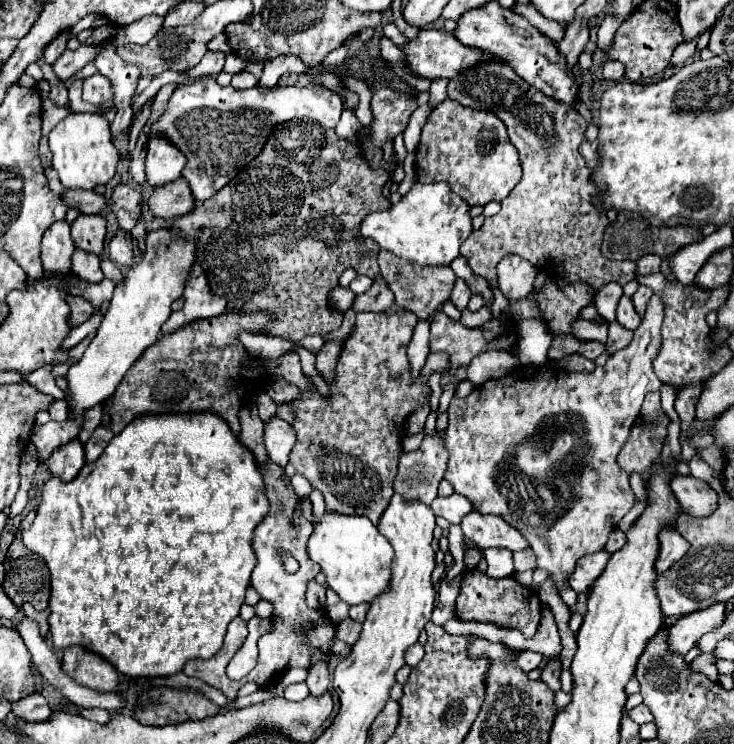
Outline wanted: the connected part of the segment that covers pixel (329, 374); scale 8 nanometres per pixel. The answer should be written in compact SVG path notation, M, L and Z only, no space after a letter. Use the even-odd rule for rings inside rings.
M334 339L334 341L326 341L324 347L318 351L316 355L316 369L320 371L320 375L328 381L328 383L336 383L336 363L338 363L338 355L344 347L346 339Z

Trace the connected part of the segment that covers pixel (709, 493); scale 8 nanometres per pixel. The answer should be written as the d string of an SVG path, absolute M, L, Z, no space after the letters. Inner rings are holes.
M676 475L672 479L672 491L676 495L676 499L680 501L684 513L692 515L692 517L704 517L710 515L712 511L716 511L716 503L718 503L718 493L702 479L696 477L684 477L684 475Z

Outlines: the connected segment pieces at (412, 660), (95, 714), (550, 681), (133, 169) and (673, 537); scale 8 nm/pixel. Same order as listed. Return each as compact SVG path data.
M414 643L412 647L408 647L408 651L404 653L404 659L410 667L416 667L420 663L420 659L424 657L424 647L420 643Z
M76 707L80 715L84 718L92 721L96 721L100 724L106 724L109 721L110 714L108 711L100 708L92 709L82 709L81 707Z
M560 659L548 661L548 665L542 669L542 681L554 691L560 691L560 671L562 671Z
M142 131L136 145L134 145L134 153L130 159L130 177L134 179L134 183L138 183L138 187L146 185L146 175L144 175L144 159L146 159L146 145L148 145L148 137Z
M676 529L660 531L660 555L656 561L658 573L668 571L686 553L688 553L688 541Z

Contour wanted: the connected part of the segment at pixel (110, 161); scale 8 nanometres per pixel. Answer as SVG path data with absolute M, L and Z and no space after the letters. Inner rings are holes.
M72 113L50 131L48 141L54 153L52 165L58 171L64 187L94 189L98 185L108 185L114 179L120 155L110 141L110 125L102 115Z

